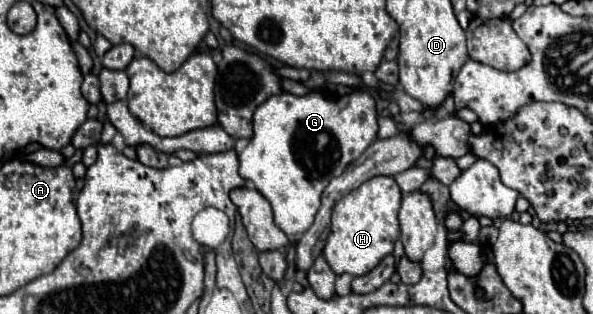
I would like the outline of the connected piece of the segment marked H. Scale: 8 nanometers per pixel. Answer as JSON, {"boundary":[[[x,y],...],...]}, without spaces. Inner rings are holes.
{"boundary":[[[376,176],[368,182],[364,182],[360,188],[352,190],[350,194],[346,194],[344,198],[340,198],[340,202],[336,202],[334,212],[332,212],[332,224],[330,224],[330,234],[326,238],[324,244],[324,258],[330,264],[330,268],[336,274],[352,274],[352,276],[362,276],[368,270],[372,270],[384,256],[392,254],[394,250],[394,242],[400,236],[400,226],[398,226],[398,210],[400,210],[400,188],[394,182],[394,178],[390,176]]]}

